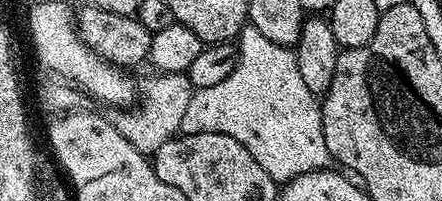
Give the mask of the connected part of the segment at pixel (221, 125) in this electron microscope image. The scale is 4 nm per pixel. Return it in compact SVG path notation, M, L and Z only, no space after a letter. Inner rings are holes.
M252 26L242 28L236 40L238 60L236 69L224 77L217 85L199 87L195 90L192 101L188 101L188 110L184 112L181 134L192 133L224 133L228 137L236 137L257 163L264 168L279 184L285 185L291 179L304 173L324 171L331 166L332 160L328 153L328 144L324 141L324 125L322 124L322 104L319 96L308 89L304 77L300 77L297 58L290 59L258 59L258 30Z

